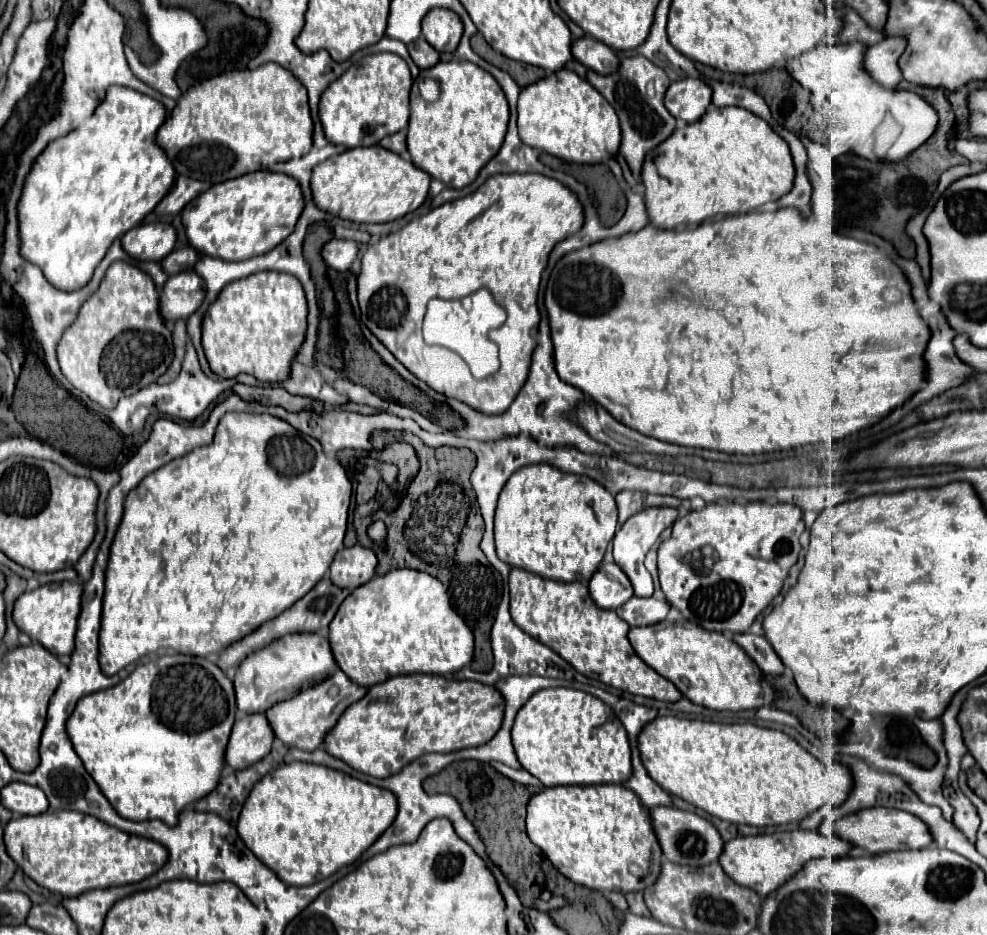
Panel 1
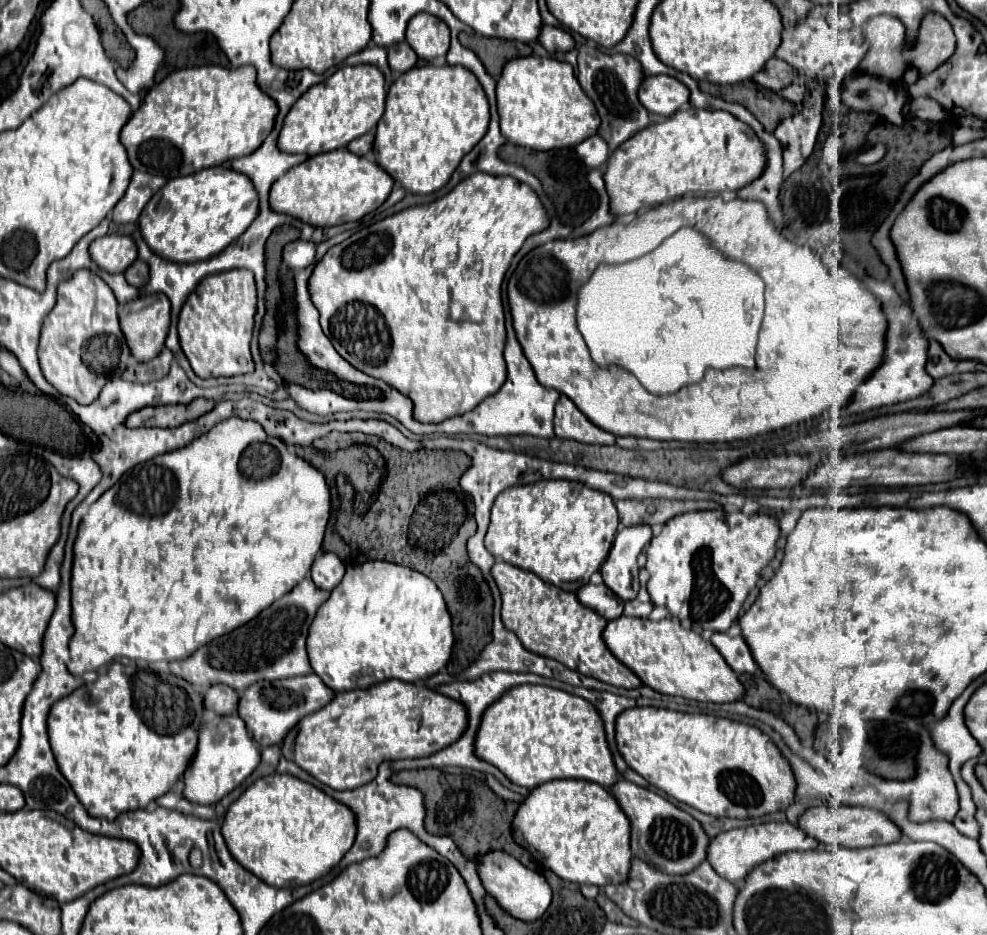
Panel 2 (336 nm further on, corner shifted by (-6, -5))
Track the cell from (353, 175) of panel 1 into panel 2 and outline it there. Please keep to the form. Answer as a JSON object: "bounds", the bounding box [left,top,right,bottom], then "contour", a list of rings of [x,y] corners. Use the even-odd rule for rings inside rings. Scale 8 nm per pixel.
{"bounds":[269,148,393,228],"contour":[[[341,148],[309,156],[305,162],[285,172],[269,190],[269,206],[273,212],[281,212],[305,224],[325,228],[361,220],[387,200],[391,188],[393,178],[389,178],[389,174],[385,174],[375,162]]]}

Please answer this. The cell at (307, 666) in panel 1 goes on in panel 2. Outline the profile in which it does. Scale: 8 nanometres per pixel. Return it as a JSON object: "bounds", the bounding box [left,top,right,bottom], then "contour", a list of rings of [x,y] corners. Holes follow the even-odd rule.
{"bounds":[203,684,237,714],"contour":[[[211,684],[203,692],[205,710],[213,710],[215,714],[233,714],[237,710],[237,692],[229,690],[229,686]]]}

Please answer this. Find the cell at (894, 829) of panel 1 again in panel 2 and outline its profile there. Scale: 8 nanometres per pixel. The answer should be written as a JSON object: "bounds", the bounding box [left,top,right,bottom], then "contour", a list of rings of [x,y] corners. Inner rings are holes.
{"bounds":[797,806,901,848],"contour":[[[813,806],[807,808],[799,820],[797,826],[805,830],[811,838],[825,842],[829,846],[845,846],[845,848],[867,848],[867,846],[877,846],[877,844],[889,844],[895,840],[901,840],[901,830],[885,818],[885,814],[869,808],[859,808],[859,806]]]}

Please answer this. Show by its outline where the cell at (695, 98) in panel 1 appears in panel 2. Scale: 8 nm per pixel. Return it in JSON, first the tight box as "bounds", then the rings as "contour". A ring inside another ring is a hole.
{"bounds":[637,74,689,116],"contour":[[[667,74],[645,76],[637,96],[651,114],[661,116],[669,116],[677,112],[685,102],[689,102],[689,90],[679,80]]]}

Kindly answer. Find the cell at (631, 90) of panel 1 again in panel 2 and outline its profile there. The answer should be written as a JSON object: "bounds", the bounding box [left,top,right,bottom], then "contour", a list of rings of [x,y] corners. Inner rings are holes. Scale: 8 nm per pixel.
{"bounds":[577,44,649,150],"contour":[[[583,44],[579,46],[579,74],[577,80],[585,94],[593,100],[601,126],[597,134],[607,142],[609,150],[617,148],[619,142],[625,142],[625,138],[633,136],[637,130],[643,130],[649,124],[649,112],[637,102],[637,86],[641,86],[641,64],[637,58],[627,54],[603,54],[595,46]]]}

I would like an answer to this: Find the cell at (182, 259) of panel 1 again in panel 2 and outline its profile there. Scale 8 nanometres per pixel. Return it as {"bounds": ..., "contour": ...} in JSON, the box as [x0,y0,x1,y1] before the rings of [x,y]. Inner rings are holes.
{"bounds":[125,260,149,290],"contour":[[[135,260],[127,270],[125,270],[125,280],[135,286],[137,290],[141,290],[141,286],[145,286],[145,282],[149,280],[149,268],[145,266],[145,262]]]}

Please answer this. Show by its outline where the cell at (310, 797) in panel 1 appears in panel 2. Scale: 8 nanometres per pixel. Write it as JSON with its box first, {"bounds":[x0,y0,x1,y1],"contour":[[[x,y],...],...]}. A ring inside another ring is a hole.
{"bounds":[223,774,353,888],"contour":[[[269,774],[255,780],[227,810],[223,826],[223,838],[231,856],[251,874],[275,888],[293,888],[309,884],[329,872],[353,846],[353,814],[319,788],[301,782],[291,774]]]}

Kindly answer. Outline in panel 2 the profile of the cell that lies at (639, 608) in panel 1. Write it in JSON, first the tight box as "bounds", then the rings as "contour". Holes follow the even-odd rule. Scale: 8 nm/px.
{"bounds":[625,600,653,618],"contour":[[[627,600],[625,602],[625,616],[637,616],[637,618],[647,618],[649,612],[653,610],[651,602],[639,602],[639,600]]]}

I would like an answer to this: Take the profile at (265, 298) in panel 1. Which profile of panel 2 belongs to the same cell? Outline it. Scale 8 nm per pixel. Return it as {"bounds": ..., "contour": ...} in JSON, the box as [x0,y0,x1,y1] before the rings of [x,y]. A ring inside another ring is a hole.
{"bounds":[177,270,255,378],"contour":[[[227,270],[221,274],[211,274],[203,278],[203,282],[199,282],[199,286],[189,294],[179,312],[177,332],[181,350],[199,378],[237,376],[253,370],[249,340],[255,310],[255,282],[249,270]]]}

